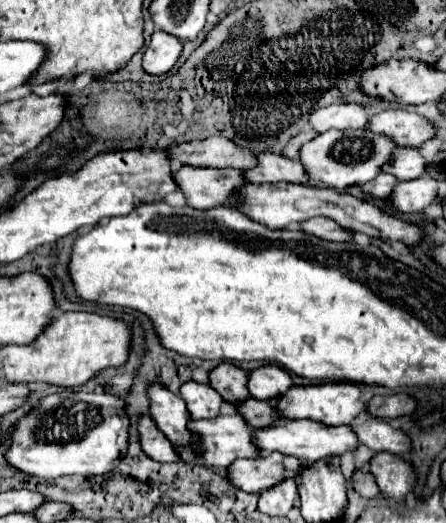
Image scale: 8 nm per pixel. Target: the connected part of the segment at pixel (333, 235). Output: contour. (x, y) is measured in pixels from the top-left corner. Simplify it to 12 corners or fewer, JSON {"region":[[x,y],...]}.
{"region":[[328,217],[302,223],[310,235],[328,241],[352,241],[354,233]]}

